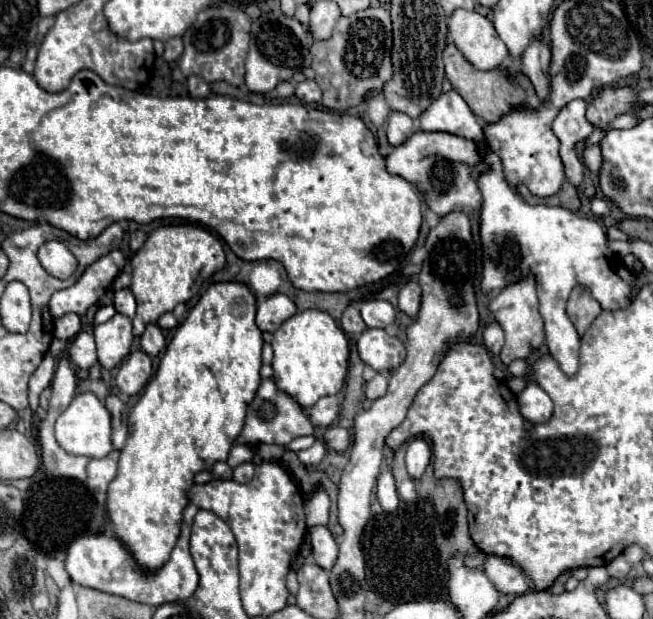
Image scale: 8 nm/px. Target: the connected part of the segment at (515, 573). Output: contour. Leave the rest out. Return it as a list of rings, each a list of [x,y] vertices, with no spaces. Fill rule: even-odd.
[[[487,556],[483,568],[498,591],[505,594],[525,594],[527,592],[525,574],[517,564],[511,564],[501,556]]]

